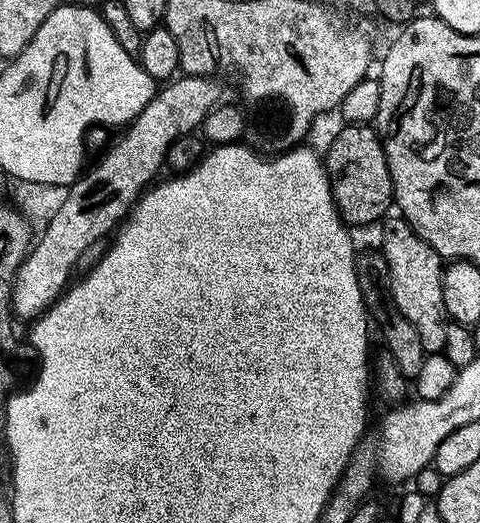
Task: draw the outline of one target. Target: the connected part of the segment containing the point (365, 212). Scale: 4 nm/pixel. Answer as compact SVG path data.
M346 124L324 150L326 179L334 197L334 206L342 215L347 227L370 226L387 217L386 209L392 206L394 181L386 167L386 153L377 129L370 124Z

